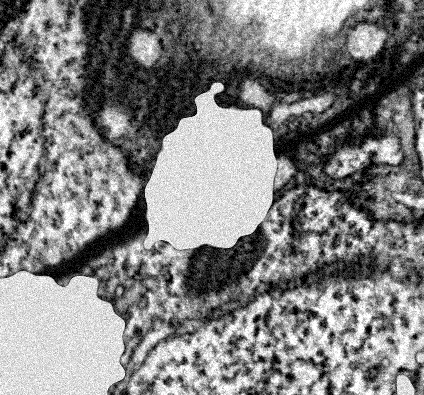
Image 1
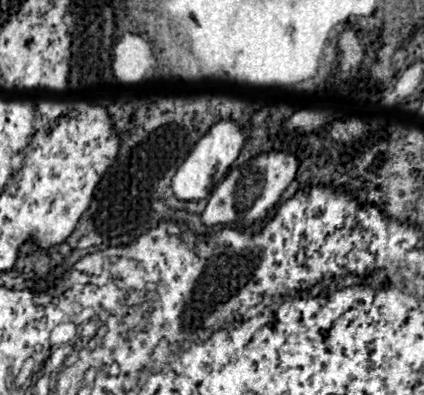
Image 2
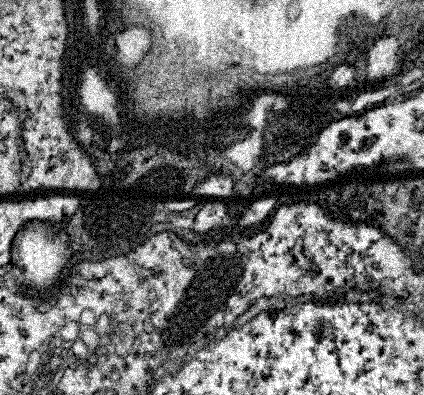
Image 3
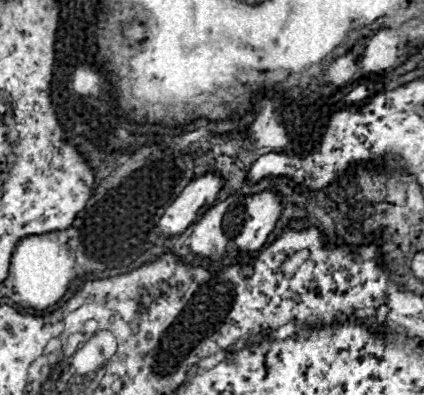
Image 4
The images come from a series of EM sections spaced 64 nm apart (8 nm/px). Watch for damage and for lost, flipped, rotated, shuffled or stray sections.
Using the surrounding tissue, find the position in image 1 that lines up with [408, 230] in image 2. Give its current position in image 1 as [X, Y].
[394, 236]

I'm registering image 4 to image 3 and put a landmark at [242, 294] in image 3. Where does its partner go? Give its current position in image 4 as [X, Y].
[242, 311]

